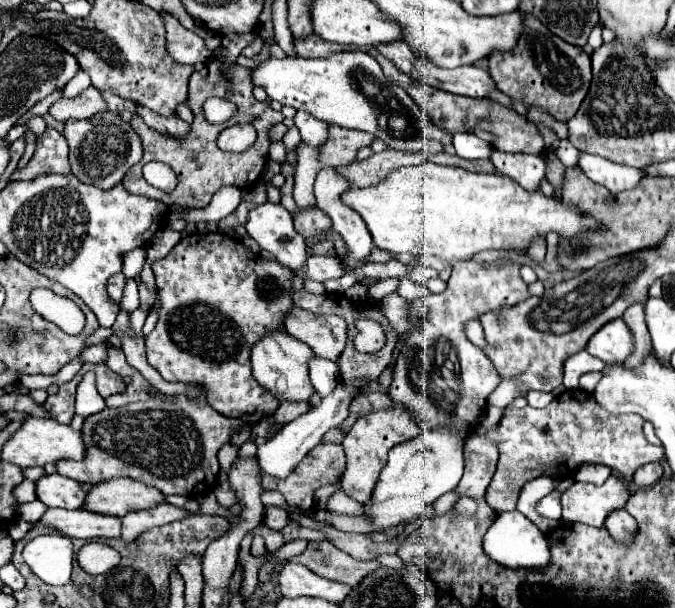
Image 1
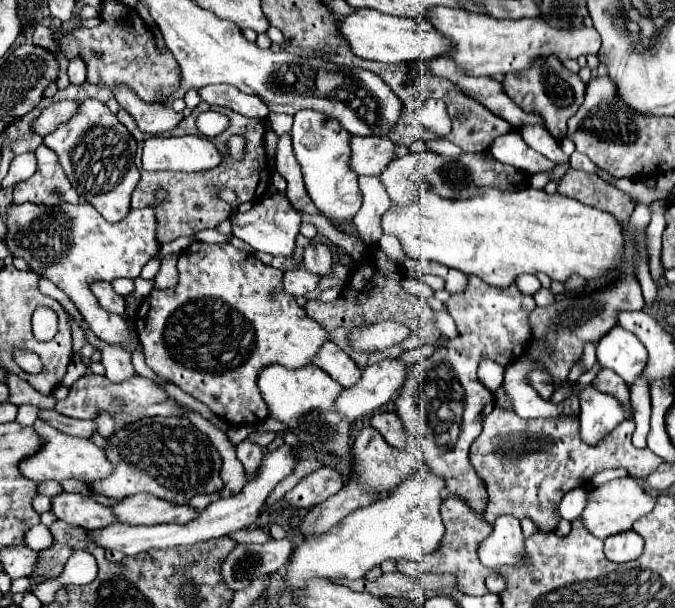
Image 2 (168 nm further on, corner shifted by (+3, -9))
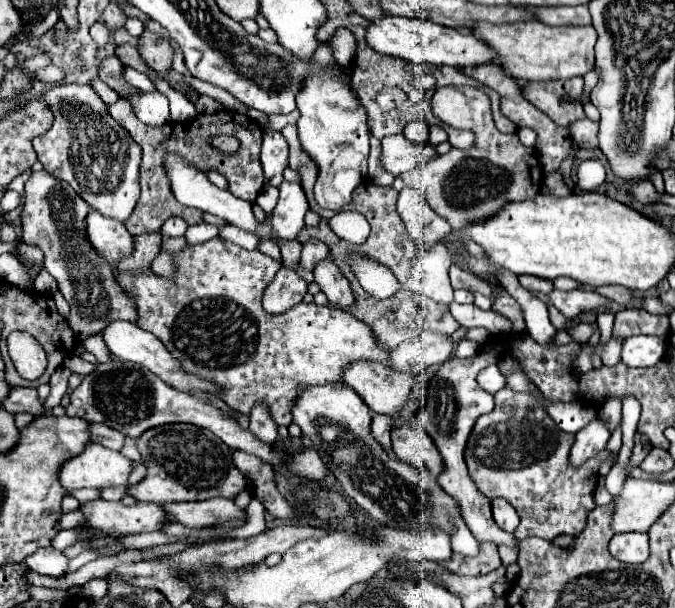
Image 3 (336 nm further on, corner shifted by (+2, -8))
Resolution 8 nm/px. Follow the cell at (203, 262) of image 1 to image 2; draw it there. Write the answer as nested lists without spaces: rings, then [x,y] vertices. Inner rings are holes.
[[[195,241],[189,249],[185,249],[179,257],[179,285],[173,287],[173,289],[153,289],[147,297],[141,299],[139,307],[137,307],[137,313],[133,317],[133,323],[135,323],[135,331],[145,347],[145,363],[161,377],[173,381],[177,387],[181,387],[185,393],[193,395],[195,399],[199,399],[201,403],[209,405],[211,411],[215,415],[219,415],[221,419],[227,419],[231,425],[255,425],[255,423],[263,423],[267,417],[269,417],[269,407],[265,405],[261,393],[259,393],[259,387],[257,387],[257,377],[261,373],[261,369],[265,369],[267,365],[273,365],[273,363],[279,363],[283,367],[289,367],[289,369],[299,369],[299,367],[305,367],[305,365],[313,365],[315,363],[315,355],[317,351],[321,349],[321,345],[325,341],[329,341],[329,333],[325,331],[325,327],[317,321],[313,321],[295,301],[293,295],[289,293],[283,293],[283,287],[281,287],[281,279],[283,279],[283,273],[271,265],[265,265],[261,263],[255,255],[247,253],[247,251],[241,251],[241,249],[235,249],[231,243],[223,243],[223,245],[209,245],[209,243],[201,243],[201,241]]]

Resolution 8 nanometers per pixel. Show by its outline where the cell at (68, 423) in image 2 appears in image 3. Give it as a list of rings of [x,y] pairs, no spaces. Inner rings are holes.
[[[90,422],[88,424],[88,432],[90,432],[90,440],[92,442],[98,442],[110,450],[120,450],[122,448],[122,442],[124,442],[124,434],[114,430],[114,428],[108,428],[106,424],[94,424]]]

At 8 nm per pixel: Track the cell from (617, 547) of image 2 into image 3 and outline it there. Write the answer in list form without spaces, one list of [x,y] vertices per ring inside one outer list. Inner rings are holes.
[[[628,532],[628,534],[614,534],[610,540],[610,554],[628,564],[642,564],[648,558],[648,534]]]

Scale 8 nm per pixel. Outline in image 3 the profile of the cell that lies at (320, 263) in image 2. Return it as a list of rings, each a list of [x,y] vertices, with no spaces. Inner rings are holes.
[[[326,256],[324,260],[320,260],[314,266],[314,280],[318,282],[320,290],[328,296],[328,300],[332,304],[350,306],[354,302],[346,276],[340,272],[340,268],[336,266],[336,262],[330,256]]]

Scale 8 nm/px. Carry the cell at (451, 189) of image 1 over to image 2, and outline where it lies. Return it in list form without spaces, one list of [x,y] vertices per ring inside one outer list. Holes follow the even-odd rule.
[[[533,187],[523,191],[499,191],[499,189],[483,189],[483,195],[475,199],[451,201],[427,191],[413,205],[401,205],[397,209],[389,209],[383,215],[383,233],[391,233],[399,237],[405,253],[413,259],[437,261],[447,267],[459,269],[467,275],[477,275],[489,285],[505,287],[515,283],[521,273],[545,273],[553,281],[565,283],[571,275],[579,275],[583,279],[599,279],[621,265],[621,257],[627,245],[625,229],[615,217],[607,211],[587,207],[575,199],[563,197],[559,193],[545,193]]]

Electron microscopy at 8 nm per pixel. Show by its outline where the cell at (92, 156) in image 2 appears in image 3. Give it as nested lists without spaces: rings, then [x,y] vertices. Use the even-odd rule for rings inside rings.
[[[64,84],[50,88],[42,100],[54,112],[52,128],[34,138],[34,150],[38,160],[44,164],[44,170],[52,176],[68,182],[78,196],[88,202],[102,216],[126,222],[140,196],[140,160],[142,148],[126,136],[122,126],[110,118],[108,106],[100,100],[92,86]],[[116,144],[118,150],[114,148]],[[126,144],[126,146],[124,146]]]

